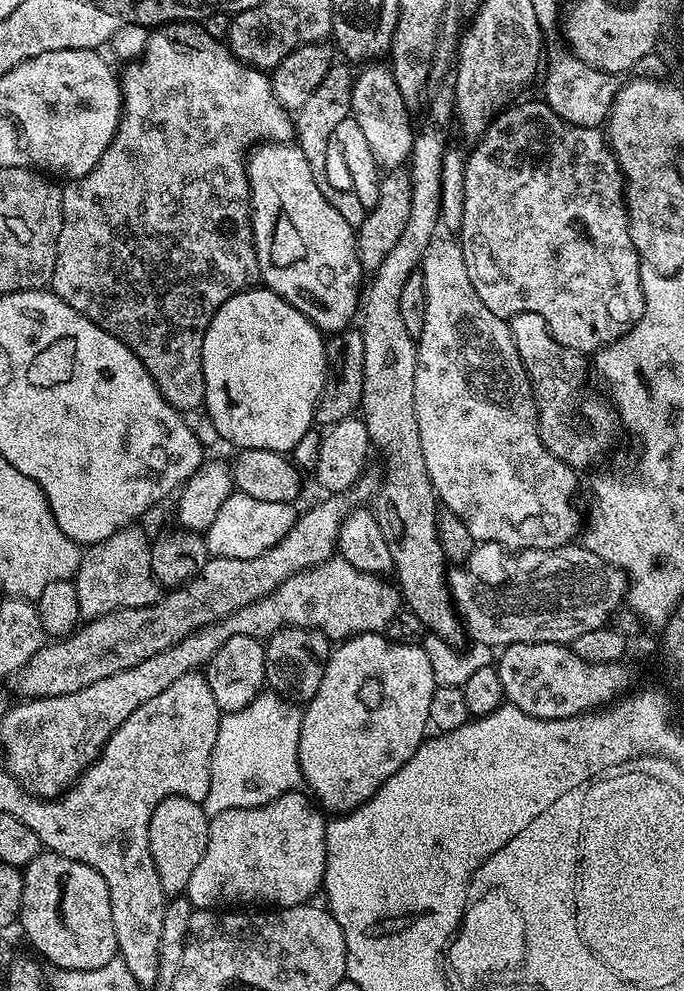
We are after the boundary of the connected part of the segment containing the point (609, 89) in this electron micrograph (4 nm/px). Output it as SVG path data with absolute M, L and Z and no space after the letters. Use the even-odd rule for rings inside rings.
M562 50L552 53L549 62L547 59L544 72L544 102L560 118L572 125L601 127L607 121L613 99L624 83L623 77L617 73L598 71L597 68L582 62L571 51Z

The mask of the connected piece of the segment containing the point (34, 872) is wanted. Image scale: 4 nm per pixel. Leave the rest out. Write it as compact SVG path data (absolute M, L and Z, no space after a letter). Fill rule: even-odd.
M44 850L24 865L22 875L18 924L24 927L24 936L37 948L35 951L45 961L48 959L53 969L98 970L117 959L110 890L98 870Z

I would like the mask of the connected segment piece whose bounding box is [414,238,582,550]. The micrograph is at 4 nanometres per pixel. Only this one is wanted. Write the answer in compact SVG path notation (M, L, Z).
M437 238L430 242L430 246L426 250L424 260L420 263L419 271L424 274L424 281L426 282L426 326L422 326L422 334L418 338L418 347L416 349L416 373L414 374L414 414L418 414L418 434L422 438L422 458L426 458L426 470L430 474L430 482L434 486L439 503L445 509L453 512L458 518L465 523L466 528L473 535L477 542L486 544L501 544L504 548L511 548L519 550L522 548L560 548L563 544L573 543L581 535L582 532L582 512L576 509L576 473L577 469L567 464L567 462L550 454L550 450L543 445L542 438L539 436L539 410L536 408L535 390L532 388L532 380L528 376L526 366L522 362L522 358L518 354L518 346L514 346L514 338L512 337L511 323L505 317L494 314L494 310L489 310L485 304L482 303L482 298L478 298L478 290L474 290L474 282L470 282L470 272L468 270L468 263L464 260L464 247L459 242L459 239L452 238L452 240L443 240Z

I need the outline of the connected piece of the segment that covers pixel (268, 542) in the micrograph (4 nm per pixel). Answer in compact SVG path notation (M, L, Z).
M233 491L226 502L222 502L222 510L218 510L218 518L208 528L209 557L213 556L257 556L283 538L294 526L298 512L292 504L282 502L258 502L258 498L250 498L246 494Z

